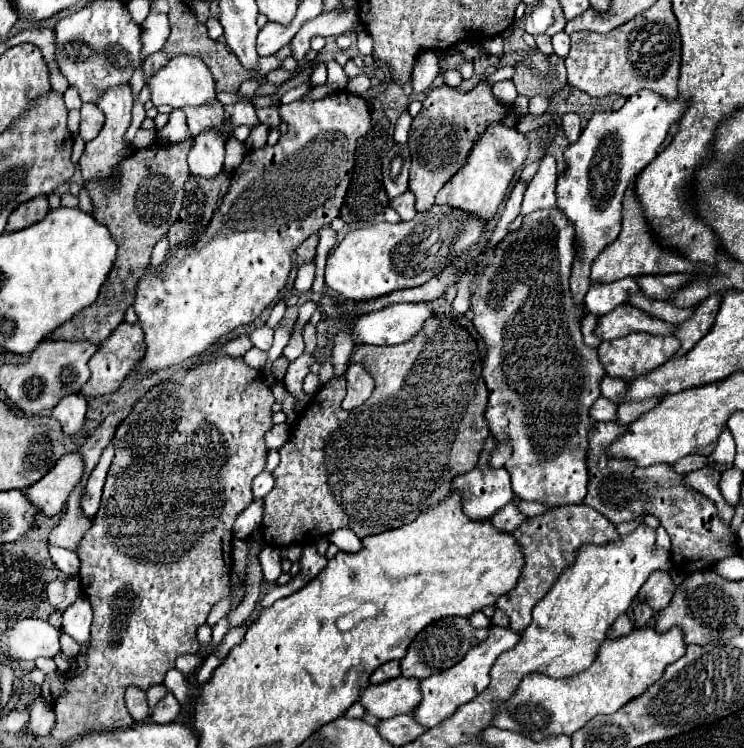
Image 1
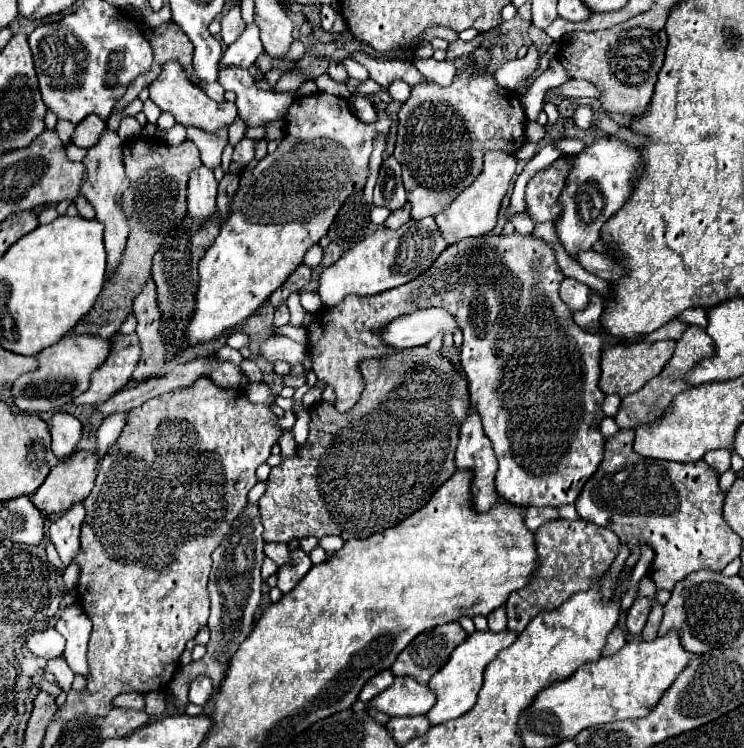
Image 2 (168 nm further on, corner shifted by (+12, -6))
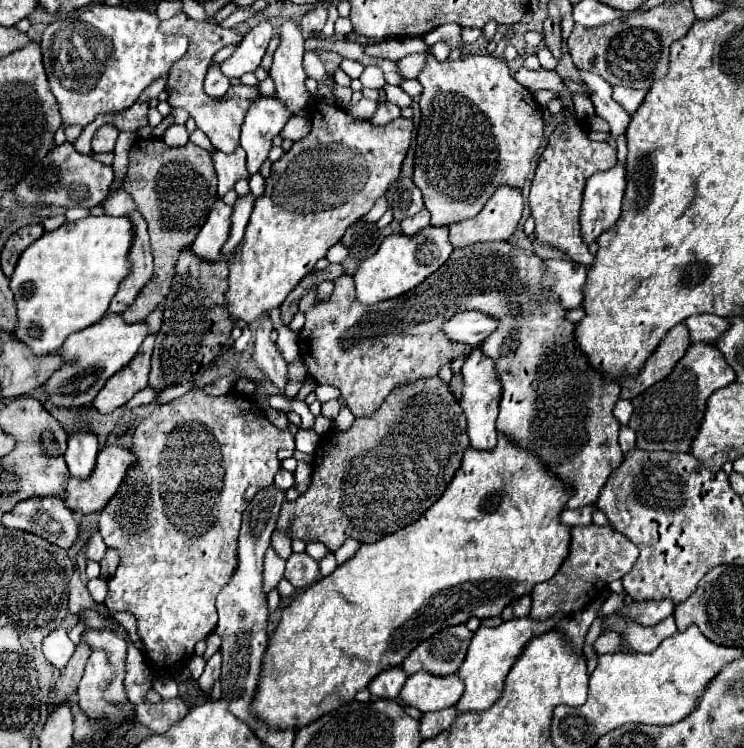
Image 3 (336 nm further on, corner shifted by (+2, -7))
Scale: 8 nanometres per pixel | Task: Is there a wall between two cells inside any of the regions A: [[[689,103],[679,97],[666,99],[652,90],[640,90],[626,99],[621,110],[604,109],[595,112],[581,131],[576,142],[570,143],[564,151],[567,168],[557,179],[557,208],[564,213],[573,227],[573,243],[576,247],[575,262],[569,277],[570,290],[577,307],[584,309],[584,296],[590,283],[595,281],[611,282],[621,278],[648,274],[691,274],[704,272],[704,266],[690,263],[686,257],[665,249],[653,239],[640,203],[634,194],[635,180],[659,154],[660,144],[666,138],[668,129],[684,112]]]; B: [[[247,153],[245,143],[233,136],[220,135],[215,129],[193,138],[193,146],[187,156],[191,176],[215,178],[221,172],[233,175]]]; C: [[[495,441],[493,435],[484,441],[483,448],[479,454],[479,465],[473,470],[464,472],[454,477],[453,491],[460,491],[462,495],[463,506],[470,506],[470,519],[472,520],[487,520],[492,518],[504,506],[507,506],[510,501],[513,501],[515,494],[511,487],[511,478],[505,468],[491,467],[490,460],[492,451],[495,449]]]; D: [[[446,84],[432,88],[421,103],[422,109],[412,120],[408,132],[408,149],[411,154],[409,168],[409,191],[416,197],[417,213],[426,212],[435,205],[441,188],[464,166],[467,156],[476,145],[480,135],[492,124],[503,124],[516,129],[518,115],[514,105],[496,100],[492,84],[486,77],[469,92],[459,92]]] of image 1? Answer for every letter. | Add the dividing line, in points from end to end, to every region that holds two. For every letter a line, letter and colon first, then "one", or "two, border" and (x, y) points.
A: two, border (634, 183), (624, 193), (619, 233), (591, 263), (589, 277), (592, 281)
B: two, border (226, 137), (224, 139), (223, 170)
C: one
D: one

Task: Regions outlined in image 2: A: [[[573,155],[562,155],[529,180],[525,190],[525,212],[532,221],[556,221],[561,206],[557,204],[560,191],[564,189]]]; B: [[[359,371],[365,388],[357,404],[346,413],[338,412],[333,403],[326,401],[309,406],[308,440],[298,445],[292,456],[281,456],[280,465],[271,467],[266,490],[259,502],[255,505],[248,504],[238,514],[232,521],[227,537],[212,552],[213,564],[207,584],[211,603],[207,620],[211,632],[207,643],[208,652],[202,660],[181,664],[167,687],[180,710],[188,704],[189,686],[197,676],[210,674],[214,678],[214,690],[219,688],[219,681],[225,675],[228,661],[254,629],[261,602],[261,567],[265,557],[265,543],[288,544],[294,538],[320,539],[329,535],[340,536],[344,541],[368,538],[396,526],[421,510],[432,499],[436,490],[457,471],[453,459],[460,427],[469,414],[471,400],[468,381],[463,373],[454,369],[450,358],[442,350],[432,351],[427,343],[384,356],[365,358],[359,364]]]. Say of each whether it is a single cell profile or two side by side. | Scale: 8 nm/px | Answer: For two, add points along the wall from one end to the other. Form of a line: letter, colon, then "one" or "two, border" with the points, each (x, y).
A: one
B: two, border (257, 504), (258, 518), (262, 527), (261, 537), (264, 543)

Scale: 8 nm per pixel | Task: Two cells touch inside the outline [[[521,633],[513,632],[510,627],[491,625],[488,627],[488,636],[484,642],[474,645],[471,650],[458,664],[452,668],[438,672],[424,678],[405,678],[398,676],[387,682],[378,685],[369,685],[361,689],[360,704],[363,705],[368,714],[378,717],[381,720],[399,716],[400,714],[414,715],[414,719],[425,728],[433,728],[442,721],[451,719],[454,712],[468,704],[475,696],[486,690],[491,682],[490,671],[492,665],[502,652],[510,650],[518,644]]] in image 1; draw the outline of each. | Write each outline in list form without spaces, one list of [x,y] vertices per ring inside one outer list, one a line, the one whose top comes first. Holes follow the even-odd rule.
[[[491,625],[488,627],[488,636],[484,642],[478,645],[474,645],[471,650],[458,664],[454,664],[452,668],[438,672],[424,678],[420,681],[421,689],[421,701],[420,705],[417,705],[416,710],[412,711],[414,719],[425,728],[433,728],[442,723],[442,721],[451,719],[454,712],[463,706],[468,704],[475,696],[481,694],[486,690],[486,687],[491,682],[490,671],[492,665],[502,652],[510,650],[518,644],[521,639],[521,633],[513,632],[510,627],[501,627]]]
[[[398,676],[361,689],[360,704],[368,714],[381,720],[409,714],[421,701],[420,679]]]

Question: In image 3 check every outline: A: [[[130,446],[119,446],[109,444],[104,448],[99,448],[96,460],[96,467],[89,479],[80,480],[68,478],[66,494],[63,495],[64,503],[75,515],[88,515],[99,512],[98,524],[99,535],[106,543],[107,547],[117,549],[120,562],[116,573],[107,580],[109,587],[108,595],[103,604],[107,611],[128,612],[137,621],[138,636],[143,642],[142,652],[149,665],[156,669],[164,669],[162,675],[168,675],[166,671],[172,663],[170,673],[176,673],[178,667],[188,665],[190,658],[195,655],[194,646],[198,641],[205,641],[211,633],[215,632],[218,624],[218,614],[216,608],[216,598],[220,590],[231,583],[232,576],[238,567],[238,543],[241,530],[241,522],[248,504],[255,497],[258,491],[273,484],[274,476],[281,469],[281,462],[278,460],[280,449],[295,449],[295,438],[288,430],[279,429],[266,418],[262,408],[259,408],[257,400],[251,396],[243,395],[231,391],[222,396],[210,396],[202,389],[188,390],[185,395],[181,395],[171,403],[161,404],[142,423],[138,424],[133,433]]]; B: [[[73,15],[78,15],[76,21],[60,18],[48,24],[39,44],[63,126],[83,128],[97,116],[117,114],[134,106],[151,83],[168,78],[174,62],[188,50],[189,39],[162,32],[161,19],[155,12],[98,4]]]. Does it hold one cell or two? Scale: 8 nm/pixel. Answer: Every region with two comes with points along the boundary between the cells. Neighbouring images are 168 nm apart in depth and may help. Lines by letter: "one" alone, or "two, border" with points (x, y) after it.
A: two, border (130, 446), (136, 462), (125, 474), (117, 493), (98, 511)
B: one

